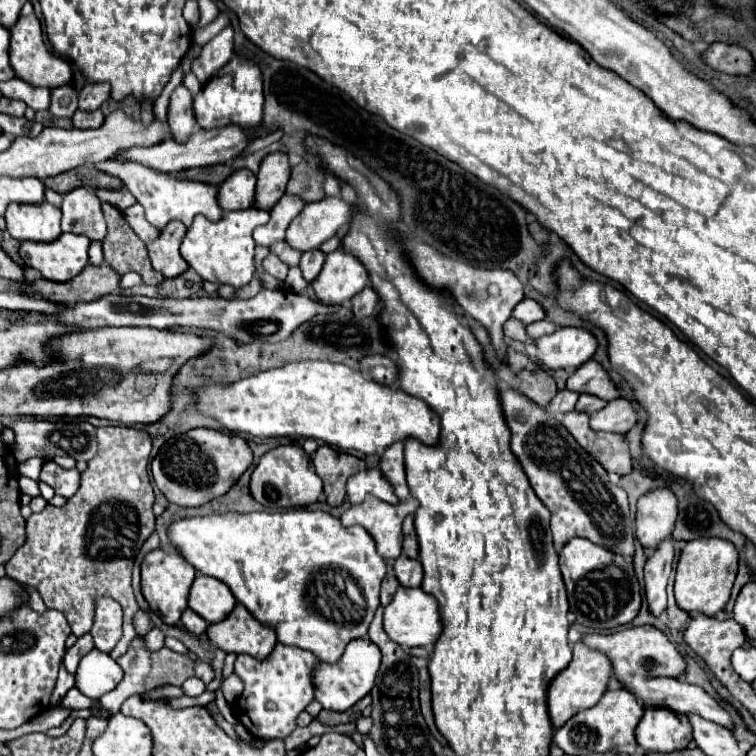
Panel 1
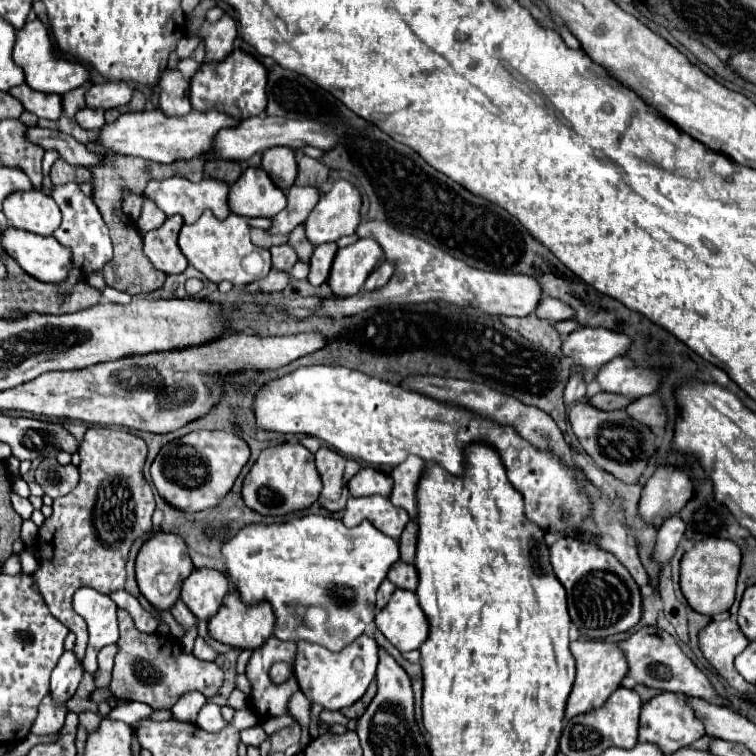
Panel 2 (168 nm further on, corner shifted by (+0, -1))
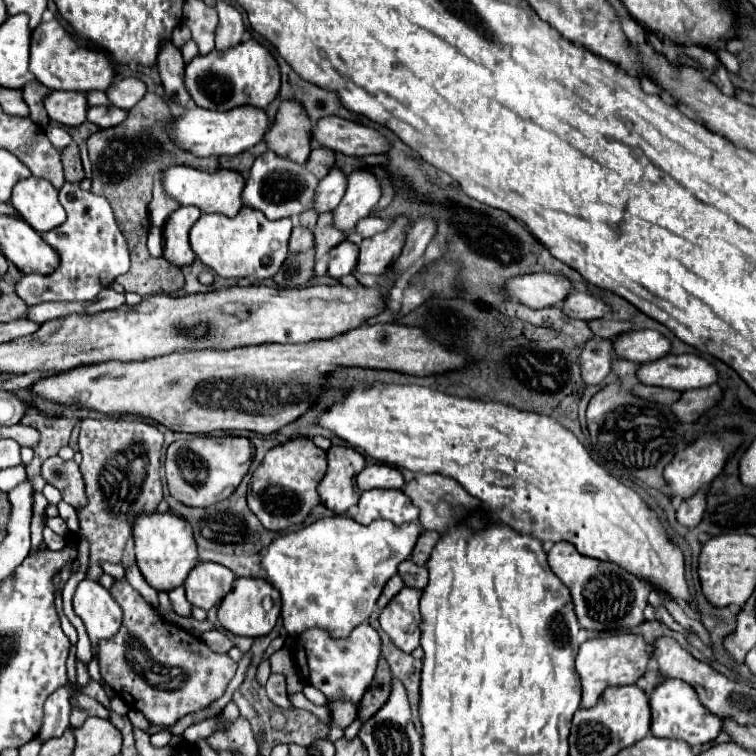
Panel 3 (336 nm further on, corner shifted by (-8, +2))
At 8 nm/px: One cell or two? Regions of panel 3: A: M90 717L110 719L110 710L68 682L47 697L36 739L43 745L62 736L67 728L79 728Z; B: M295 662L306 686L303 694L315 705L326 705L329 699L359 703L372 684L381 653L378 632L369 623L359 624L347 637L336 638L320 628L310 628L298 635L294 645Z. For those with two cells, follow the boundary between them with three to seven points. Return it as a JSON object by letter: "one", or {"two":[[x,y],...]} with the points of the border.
{"A":{"two":[[77,688],[69,698],[71,709],[68,722],[70,726]]},"B":{"two":[[306,684],[313,685],[328,699]]}}

